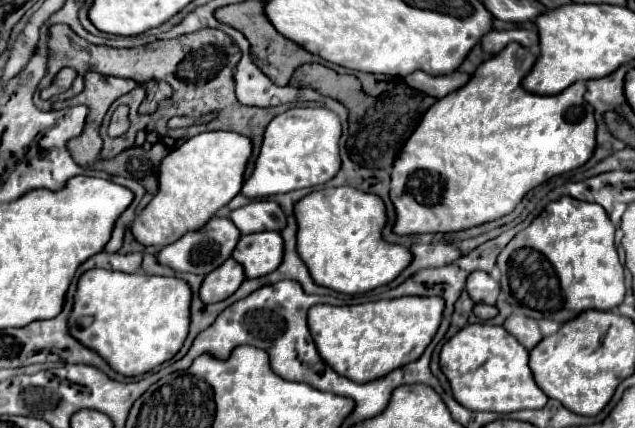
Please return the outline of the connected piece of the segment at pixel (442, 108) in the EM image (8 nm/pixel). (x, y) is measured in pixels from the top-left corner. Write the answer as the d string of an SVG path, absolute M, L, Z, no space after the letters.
M511 42L501 52L497 52L495 56L491 56L485 62L481 62L477 66L477 70L471 74L471 78L469 78L469 82L465 86L461 86L461 88L449 92L447 96L439 98L425 112L425 116L421 118L421 122L417 124L417 128L413 130L413 134L409 136L409 140L405 142L405 146L401 148L401 152L397 154L393 170L391 170L389 198L391 198L393 206L395 206L395 226L393 226L395 234L457 232L457 230L465 230L465 228L471 228L471 226L495 220L499 216L509 214L519 204L519 200L525 196L527 190L535 188L537 184L545 182L547 178L553 178L557 174L563 174L563 172L569 172L573 168L583 166L593 156L593 150L595 150L595 128L597 128L597 124L595 124L595 118L593 118L593 108L589 108L589 104L585 102L584 97L587 92L585 82L576 82L561 93L553 96L531 94L531 92L527 92L527 90L521 88L521 80L529 74L529 70L533 68L533 64L535 64L535 56L531 52L527 52L525 48L521 48L521 44Z

